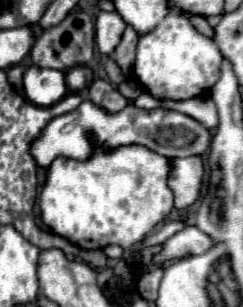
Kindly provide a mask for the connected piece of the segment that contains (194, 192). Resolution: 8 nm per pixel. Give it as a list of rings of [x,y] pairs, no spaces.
[[[200,156],[176,158],[174,168],[168,178],[168,186],[174,192],[174,202],[178,210],[190,208],[200,198],[200,186],[204,178],[204,162]]]

